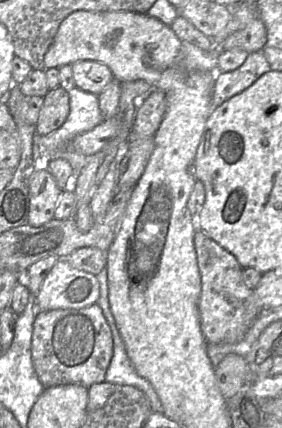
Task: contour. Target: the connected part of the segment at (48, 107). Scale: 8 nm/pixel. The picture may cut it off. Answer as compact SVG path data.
M63 87L49 90L44 96L43 107L36 124L36 132L48 135L59 129L70 113L69 94Z

